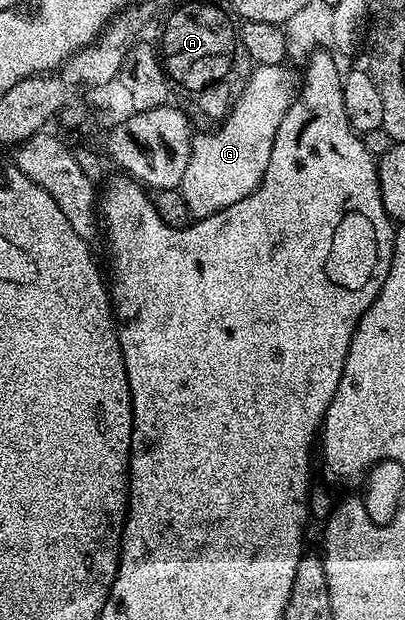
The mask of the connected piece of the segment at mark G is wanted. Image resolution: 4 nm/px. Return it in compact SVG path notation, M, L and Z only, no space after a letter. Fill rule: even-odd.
M289 65L259 66L251 69L246 87L240 97L234 102L229 115L221 119L219 130L211 134L193 135L190 143L190 159L188 168L184 168L184 180L181 184L184 200L188 200L188 208L195 219L207 218L210 214L220 212L236 200L244 200L262 182L264 172L268 168L268 156L272 156L272 144L276 136L276 128L280 128L280 120L288 112L288 108L294 103L296 97L296 74L289 70Z

